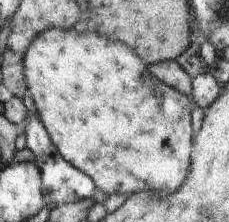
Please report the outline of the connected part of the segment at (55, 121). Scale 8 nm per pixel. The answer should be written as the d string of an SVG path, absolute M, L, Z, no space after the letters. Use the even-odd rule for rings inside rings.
M52 27L44 31L31 44L24 58L24 67L26 68L27 94L32 97L35 107L39 113L39 119L42 121L52 143L60 152L60 155L69 161L76 169L84 171L92 181L95 187L104 191L106 195L112 193L122 193L122 195L138 194L140 191L150 191L152 195L168 194L178 190L187 179L188 170L191 169L191 154L194 153L192 147L192 129L190 129L190 109L192 102L184 93L180 93L177 88L172 88L161 81L158 81L148 67L132 53L128 51L126 45L110 41L106 37L100 37L96 33L78 32L75 28L72 31L63 31L60 27Z

